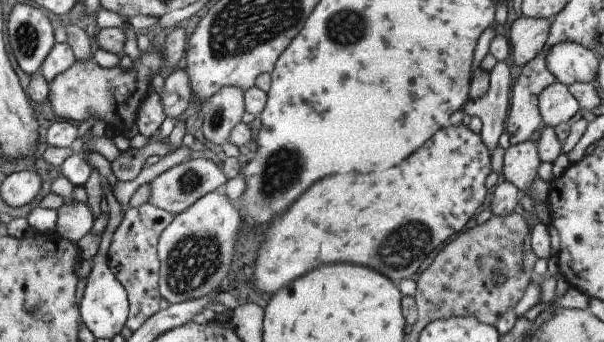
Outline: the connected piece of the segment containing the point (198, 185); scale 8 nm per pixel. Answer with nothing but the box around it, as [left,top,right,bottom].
[147,155,227,215]

